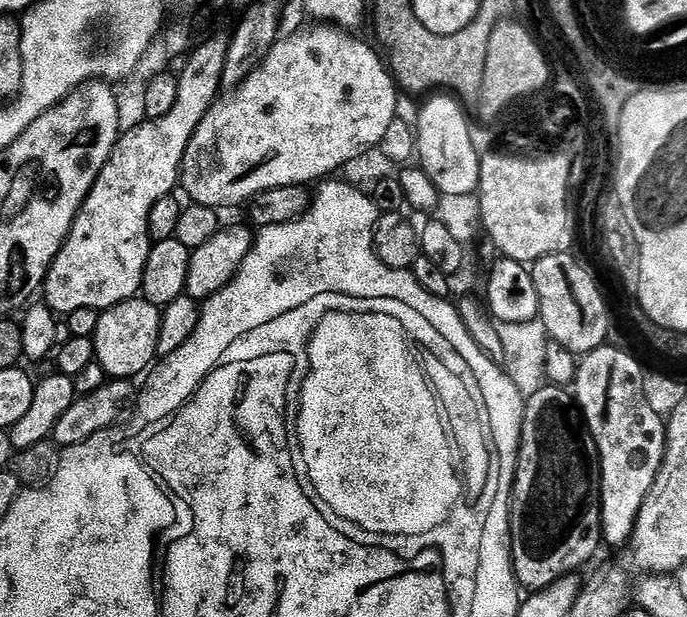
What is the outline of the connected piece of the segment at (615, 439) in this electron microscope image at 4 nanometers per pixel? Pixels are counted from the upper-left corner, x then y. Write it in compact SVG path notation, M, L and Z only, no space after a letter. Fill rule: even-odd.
M603 344L600 347L594 349L592 352L587 353L579 363L578 372L576 376L576 382L574 385L574 395L577 399L577 403L580 405L581 412L584 415L584 420L588 424L589 430L593 438L596 440L596 444L600 447L600 522L601 522L601 537L606 544L612 546L619 546L619 548L625 547L629 538L633 534L633 528L637 522L637 516L641 512L642 502L645 501L646 494L649 493L651 486L654 484L654 480L657 478L658 470L661 468L661 463L664 460L665 446L667 444L667 423L665 417L654 408L649 402L649 398L645 394L645 378L646 370L643 369L641 364L635 359L633 353L628 352L622 354L617 345ZM606 398L612 398L612 404L608 408L608 420L612 420L610 425L606 428L603 420L606 420Z

